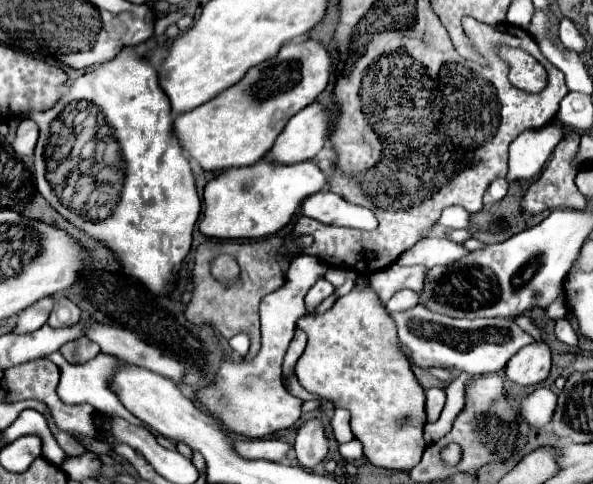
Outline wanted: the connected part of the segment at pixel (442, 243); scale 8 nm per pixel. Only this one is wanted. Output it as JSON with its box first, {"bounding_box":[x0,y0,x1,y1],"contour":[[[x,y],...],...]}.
{"bounding_box":[397,238,467,268],"contour":[[[423,238],[415,242],[407,252],[403,252],[397,264],[403,264],[403,266],[421,264],[425,268],[433,268],[437,264],[451,264],[465,254],[467,250],[461,248],[461,244],[455,244],[443,238]]]}

